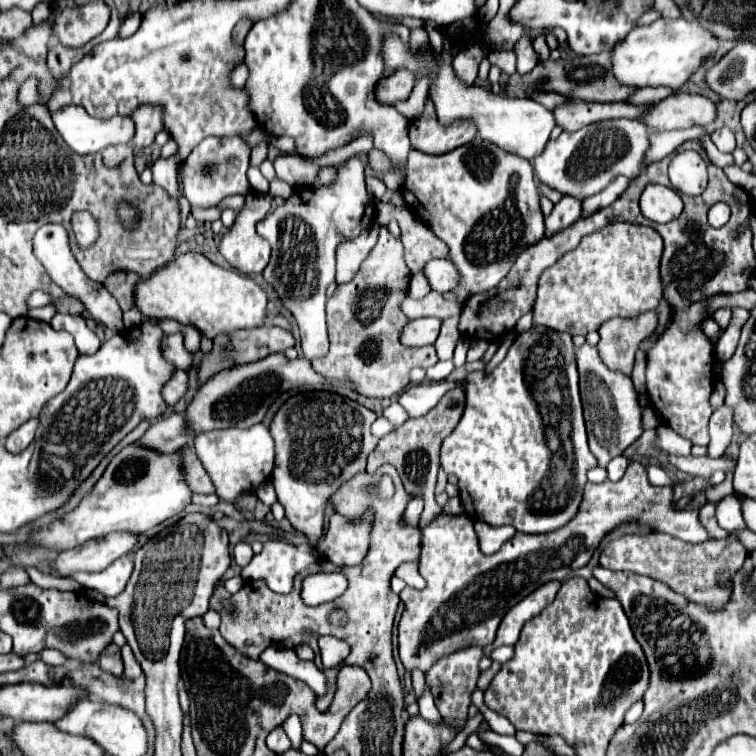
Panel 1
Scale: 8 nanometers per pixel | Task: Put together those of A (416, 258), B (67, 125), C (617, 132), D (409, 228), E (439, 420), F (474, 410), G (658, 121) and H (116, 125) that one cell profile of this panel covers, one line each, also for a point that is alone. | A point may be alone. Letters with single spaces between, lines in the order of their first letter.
A D
B H
C
E
F
G

